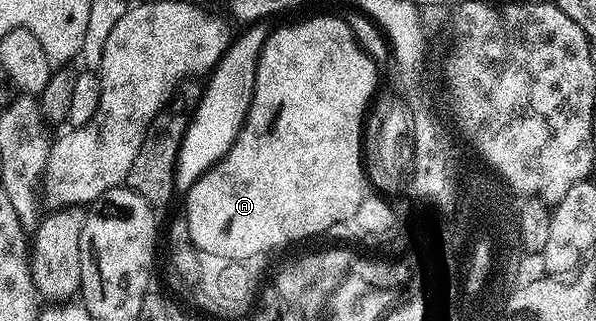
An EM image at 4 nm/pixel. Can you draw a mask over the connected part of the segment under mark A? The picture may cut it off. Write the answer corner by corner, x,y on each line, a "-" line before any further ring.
341,16
310,17
307,21
298,21
295,25
282,25
275,28
264,43
262,54
258,60
256,83
252,103
248,107
248,115
244,119
242,129
234,141
233,147
203,175
191,189
185,190
186,197
186,228
189,244
195,245
198,253
214,253
222,255
224,261
231,257
246,257
258,250
274,249
282,251
285,245
293,241
302,241
305,237
325,234
330,221
338,221
338,217
346,217
358,203
358,193
362,193
362,181
367,177
363,164
363,126
367,120
371,105
366,97
375,92
380,85
378,79
379,66
361,49
360,43
354,38
349,23

